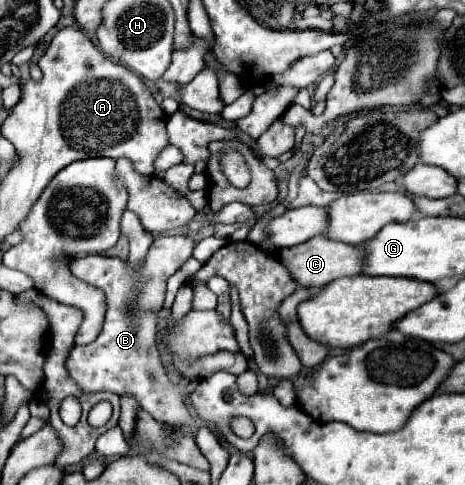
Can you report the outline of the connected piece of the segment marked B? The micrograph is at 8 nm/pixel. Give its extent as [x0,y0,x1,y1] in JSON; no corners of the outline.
[65,235,197,435]

